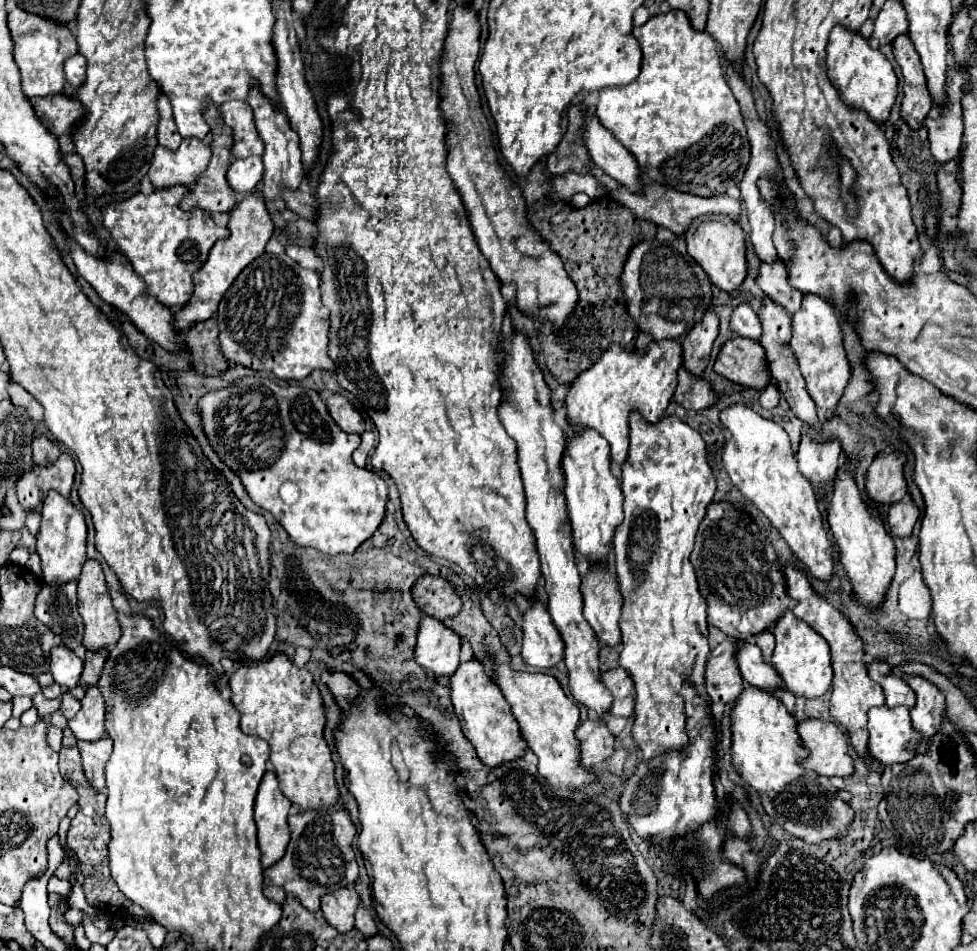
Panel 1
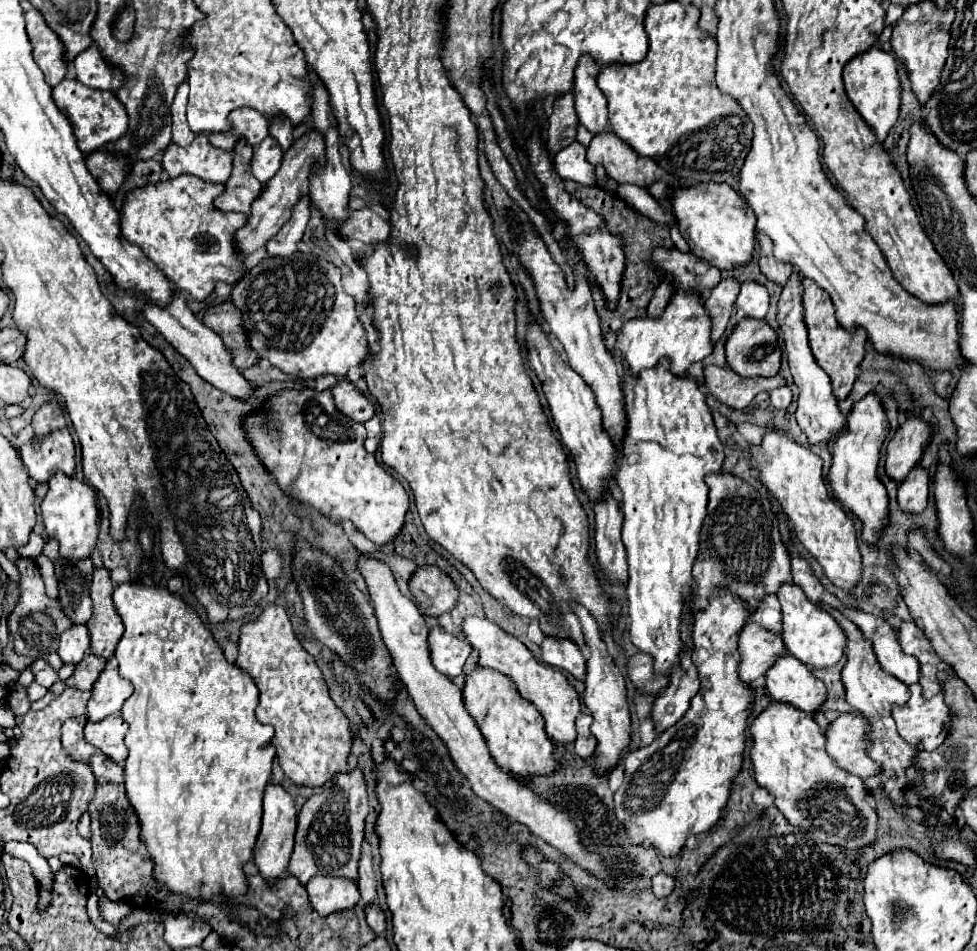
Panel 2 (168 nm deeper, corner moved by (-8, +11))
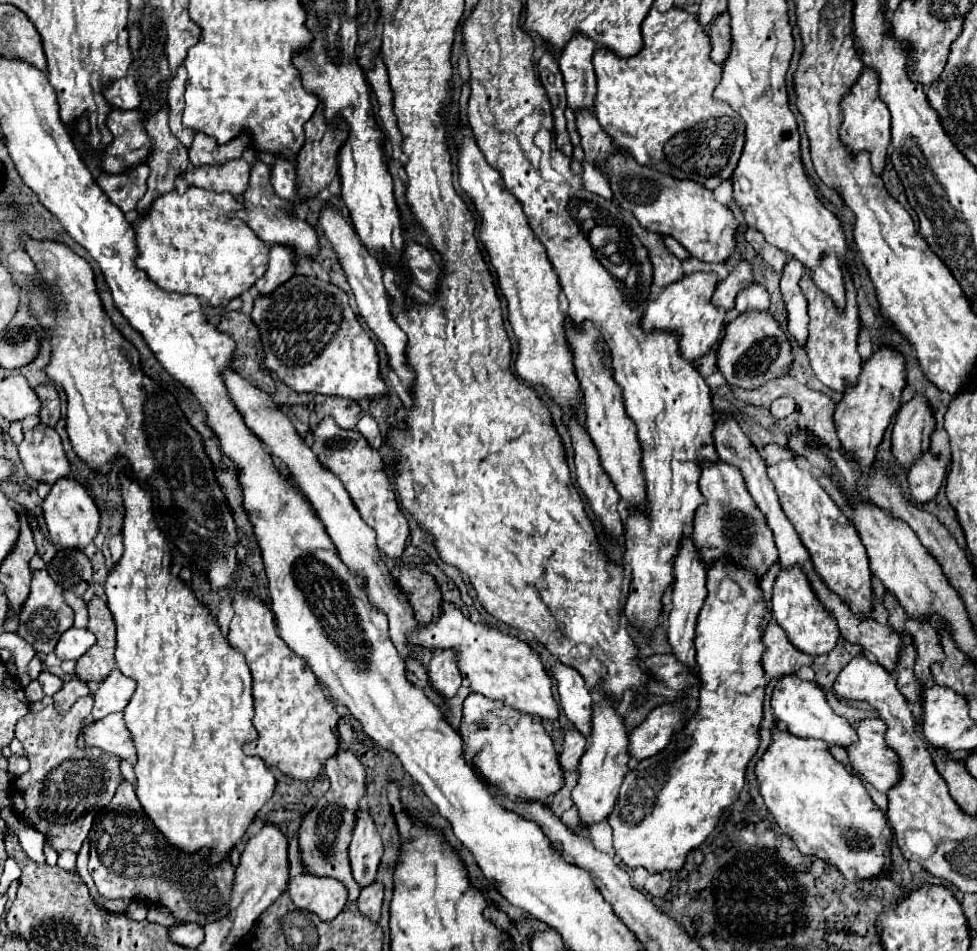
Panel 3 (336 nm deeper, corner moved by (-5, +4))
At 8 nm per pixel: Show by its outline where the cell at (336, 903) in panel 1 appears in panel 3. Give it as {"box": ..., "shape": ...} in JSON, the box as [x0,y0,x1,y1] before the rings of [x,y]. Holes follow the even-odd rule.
{"box":[287,876,347,920],"shape":[[[295,876],[289,880],[287,892],[299,910],[317,914],[321,920],[333,920],[347,904],[347,890],[335,878]]]}

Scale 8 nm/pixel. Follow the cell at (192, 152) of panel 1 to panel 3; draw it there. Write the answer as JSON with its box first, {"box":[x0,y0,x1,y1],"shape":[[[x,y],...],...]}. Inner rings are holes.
{"box":[181,158,249,196],"shape":[[[243,158],[229,160],[223,166],[201,166],[195,170],[187,170],[181,174],[181,178],[189,186],[199,188],[211,188],[215,192],[229,192],[233,196],[239,196],[245,192],[245,184],[249,184],[249,162]]]}

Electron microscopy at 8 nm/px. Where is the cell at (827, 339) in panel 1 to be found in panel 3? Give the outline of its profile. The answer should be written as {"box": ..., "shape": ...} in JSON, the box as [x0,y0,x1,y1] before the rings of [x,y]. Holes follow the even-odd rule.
{"box":[801,272,861,392],"shape":[[[805,272],[801,278],[801,290],[809,302],[809,334],[807,334],[807,356],[811,360],[811,368],[815,376],[831,390],[845,392],[847,382],[855,382],[861,372],[861,356],[857,352],[857,336],[859,336],[859,304],[857,304],[857,290],[851,282],[851,274],[845,274],[845,288],[847,288],[847,302],[845,308],[839,310],[835,302],[821,292],[815,282],[811,280],[811,274]]]}

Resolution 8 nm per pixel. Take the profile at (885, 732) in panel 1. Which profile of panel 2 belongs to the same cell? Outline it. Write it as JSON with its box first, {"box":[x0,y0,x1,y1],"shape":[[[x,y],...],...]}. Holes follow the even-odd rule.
{"box":[892,685,950,749],"shape":[[[910,685],[910,699],[904,705],[892,707],[892,717],[898,725],[900,737],[918,749],[936,749],[950,727],[950,711],[944,695],[924,699],[920,685]]]}

